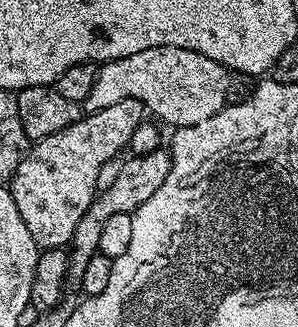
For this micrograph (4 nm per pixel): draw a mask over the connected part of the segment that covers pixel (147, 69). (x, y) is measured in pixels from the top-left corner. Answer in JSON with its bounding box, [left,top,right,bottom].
[82,47,230,129]

